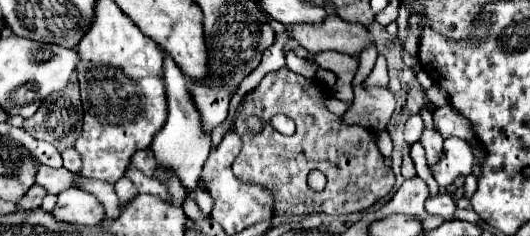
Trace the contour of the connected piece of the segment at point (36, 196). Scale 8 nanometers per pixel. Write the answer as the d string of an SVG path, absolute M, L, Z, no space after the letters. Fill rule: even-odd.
M34 185L34 187L24 195L24 199L18 203L18 207L20 207L20 209L36 209L36 207L42 205L42 199L44 199L46 193L48 193L48 191L46 191L44 187Z

